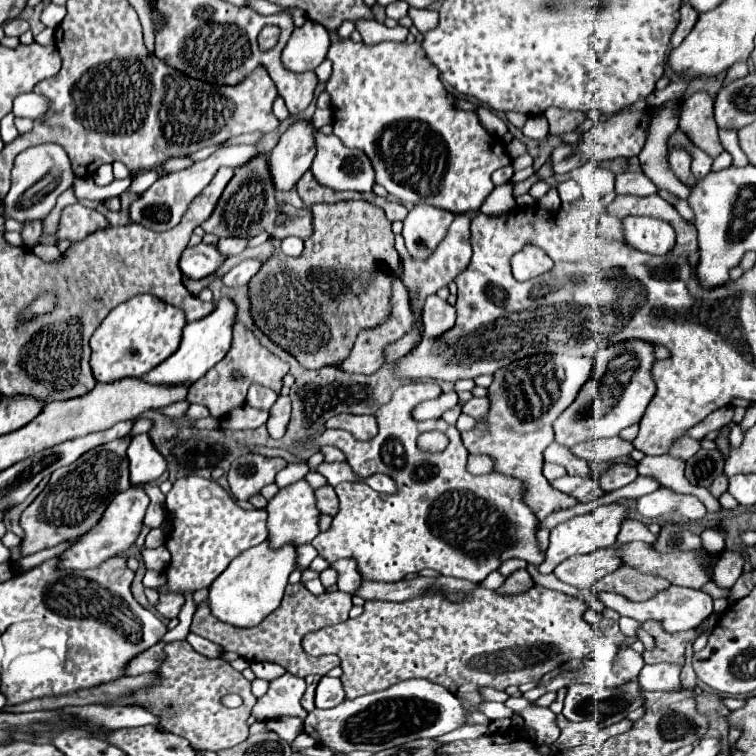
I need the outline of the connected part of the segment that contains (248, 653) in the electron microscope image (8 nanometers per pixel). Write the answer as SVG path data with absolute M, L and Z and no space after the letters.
M295 583L295 585L287 585L281 607L277 607L277 611L273 611L263 623L259 623L253 629L237 629L233 625L227 625L227 623L213 619L209 607L207 607L207 601L205 601L197 607L197 611L193 615L191 631L217 643L225 651L235 651L239 657L243 657L247 661L273 661L273 663L283 665L289 673L293 673L297 677L307 677L311 673L327 675L333 667L339 665L339 657L335 657L335 655L325 655L325 657L305 655L301 641L311 631L347 621L351 607L353 607L353 603L351 603L349 593L333 591L333 593L313 595L301 583Z

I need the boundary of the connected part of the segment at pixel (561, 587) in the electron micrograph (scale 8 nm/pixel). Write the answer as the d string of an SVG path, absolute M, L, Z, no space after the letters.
M528 564L527 571L531 575L535 584L541 585L543 587L547 587L553 590L561 591L565 594L575 596L575 597L583 597L588 594L591 594L589 589L581 590L575 589L575 587L565 584L558 580L553 573L543 575L538 572L538 567Z

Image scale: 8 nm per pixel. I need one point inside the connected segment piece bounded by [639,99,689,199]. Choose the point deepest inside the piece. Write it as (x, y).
(664, 122)

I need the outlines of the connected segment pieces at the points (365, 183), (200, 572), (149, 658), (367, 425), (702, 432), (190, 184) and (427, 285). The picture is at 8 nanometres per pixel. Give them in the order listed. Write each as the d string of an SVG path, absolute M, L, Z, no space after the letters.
M317 133L315 141L317 141L317 155L313 159L311 171L321 185L327 185L335 191L359 191L359 193L371 193L373 191L375 171L373 171L373 165L369 163L369 157L363 151L345 147L341 143L341 139L337 139L335 135Z
M181 477L173 483L173 489L167 493L167 517L169 517L169 535L165 541L165 547L171 553L171 563L167 565L167 573L165 573L165 585L157 587L157 593L165 593L165 591L177 591L179 595L185 595L187 591L195 593L199 589L209 587L227 567L229 563L241 555L243 551L263 543L267 539L267 527L265 527L265 519L267 519L267 511L265 509L241 509L235 499L213 479L203 479L203 477Z
M159 641L157 645L153 645L149 651L141 653L139 657L135 657L127 669L127 675L139 675L139 673L151 673L157 671L161 667L161 663L165 661L165 651L163 651L165 641Z
M335 415L325 423L329 429L345 429L355 439L369 441L373 435L377 435L377 419L373 415Z
M733 405L723 407L721 411L715 411L713 415L709 415L709 419L697 423L697 427L691 427L689 431L685 431L685 435L693 437L693 439L703 439L707 433L717 431L717 429L721 429L723 425L733 423L733 415L735 415L735 407L733 407Z
M255 145L225 147L225 149L217 149L203 161L195 161L191 167L187 167L183 171L163 175L129 205L129 221L143 225L145 229L153 229L153 231L167 231L167 229L175 227L181 221L181 215L187 211L189 203L203 191L203 187L211 181L211 177L217 173L219 167L239 167L239 165L245 165L247 161L251 161L255 155L259 155L259 149Z
M457 215L457 217L455 217L455 221L453 221L451 227L449 227L447 237L441 241L441 245L435 249L435 253L433 253L427 261L409 259L409 255L407 255L407 251L405 251L404 239L401 235L395 237L395 248L399 251L399 255L403 257L403 265L405 265L403 283L405 283L405 287L409 287L409 291L419 289L421 303L423 303L427 295L431 295L431 293L435 293L437 289L449 285L449 283L469 265L469 259L471 259L471 255L473 255L473 249L471 249L471 231L469 231L469 217L467 217L467 215Z

